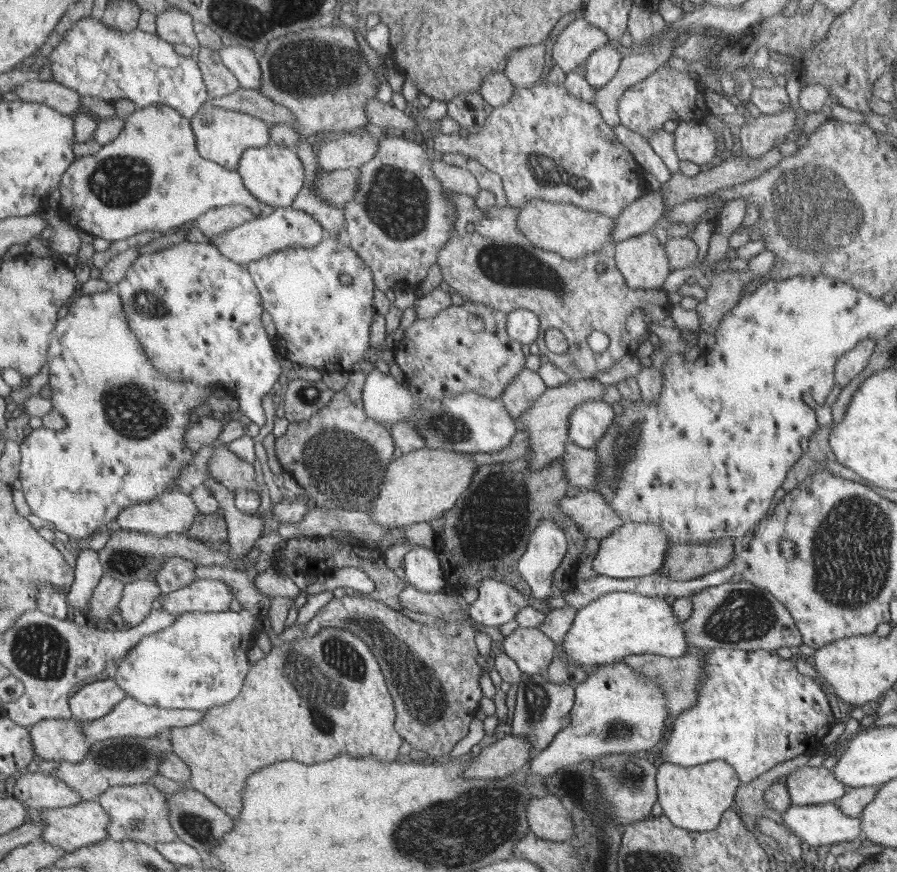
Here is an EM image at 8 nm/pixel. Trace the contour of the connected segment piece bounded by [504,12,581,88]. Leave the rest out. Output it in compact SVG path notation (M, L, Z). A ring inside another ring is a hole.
M581 12L566 14L562 22L558 22L550 36L548 35L538 45L528 45L522 49L515 50L507 60L504 74L510 79L515 88L533 88L544 72L544 62L546 62L546 46L556 38L563 30L578 18Z

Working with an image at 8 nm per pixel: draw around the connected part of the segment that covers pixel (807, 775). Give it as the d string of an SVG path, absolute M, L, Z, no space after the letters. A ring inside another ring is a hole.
M804 765L781 779L787 784L792 804L798 806L835 802L850 788L823 766Z

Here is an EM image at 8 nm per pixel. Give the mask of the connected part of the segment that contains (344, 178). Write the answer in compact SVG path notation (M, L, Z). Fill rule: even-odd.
M318 168L317 177L313 182L315 192L329 204L344 210L346 203L353 199L354 190L359 184L359 168L347 168L322 171Z

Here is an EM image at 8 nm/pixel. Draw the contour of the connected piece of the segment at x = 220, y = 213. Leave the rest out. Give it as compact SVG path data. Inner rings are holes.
M243 204L226 205L210 209L197 218L198 228L207 237L228 232L246 221L253 220L257 214Z

